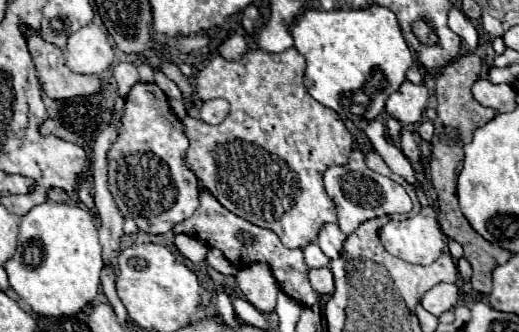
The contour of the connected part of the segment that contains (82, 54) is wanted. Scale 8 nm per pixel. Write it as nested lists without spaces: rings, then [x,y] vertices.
[[[87,25],[77,33],[69,35],[65,47],[65,65],[73,73],[101,75],[113,63],[113,47],[97,25]]]

